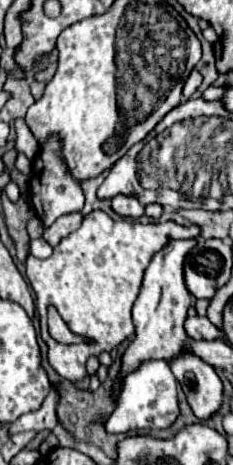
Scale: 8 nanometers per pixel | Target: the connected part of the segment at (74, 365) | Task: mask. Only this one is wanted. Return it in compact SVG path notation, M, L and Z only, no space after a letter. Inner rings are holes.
M92 211L84 217L80 229L64 237L56 247L54 253L48 259L36 259L28 257L26 259L26 277L36 293L36 309L40 317L40 329L42 329L42 339L48 343L48 361L50 365L70 381L80 381L86 375L86 359L90 355L98 355L102 351L112 351L118 347L128 335L134 333L134 323L130 317L132 305L138 297L140 283L144 277L144 271L150 263L150 259L168 243L174 239L200 239L200 227L198 225L178 225L174 221L166 223L138 223L138 221L114 221L110 219L104 211ZM54 305L60 313L60 317L66 321L72 333L86 337L88 341L80 345L62 345L56 339L50 337L48 325L46 325L46 307Z

